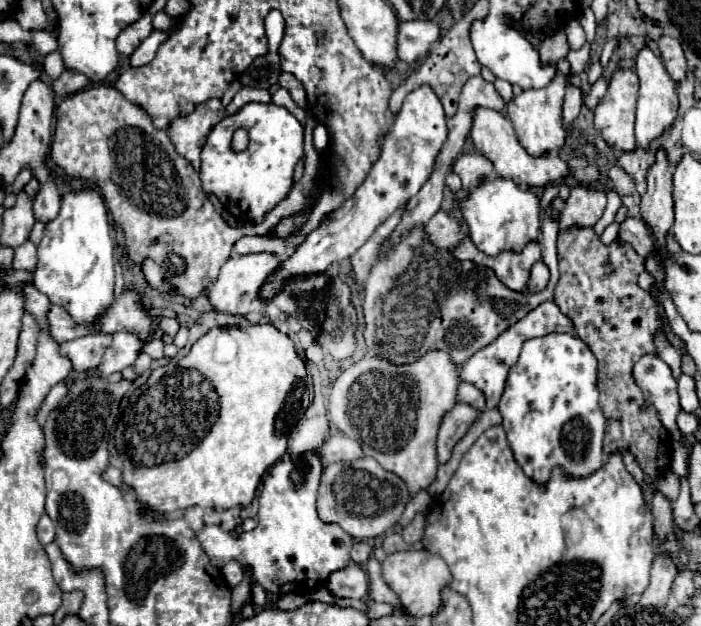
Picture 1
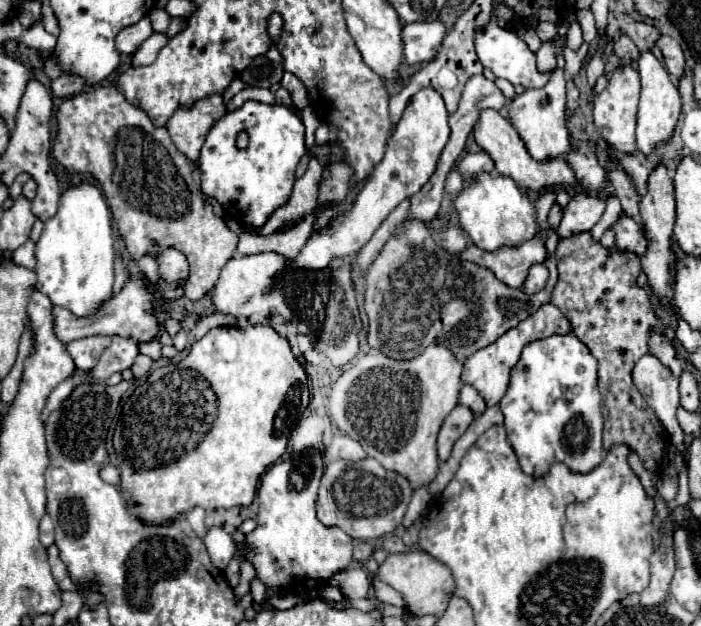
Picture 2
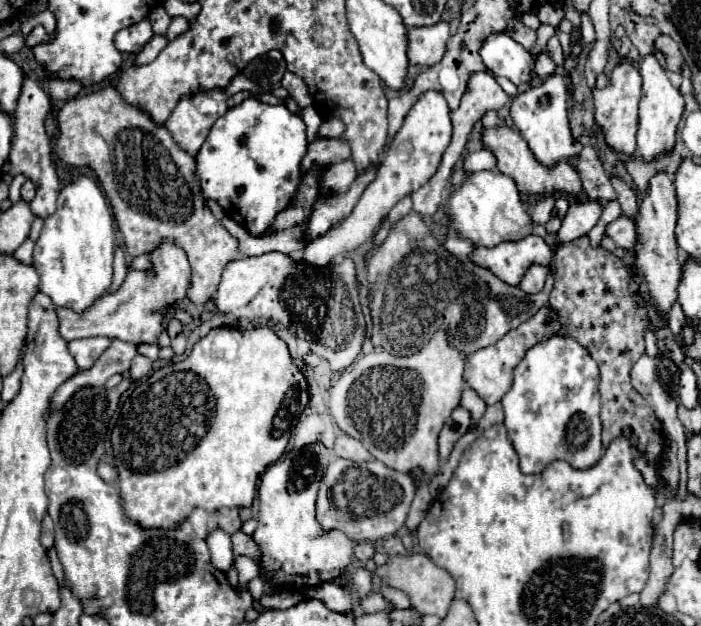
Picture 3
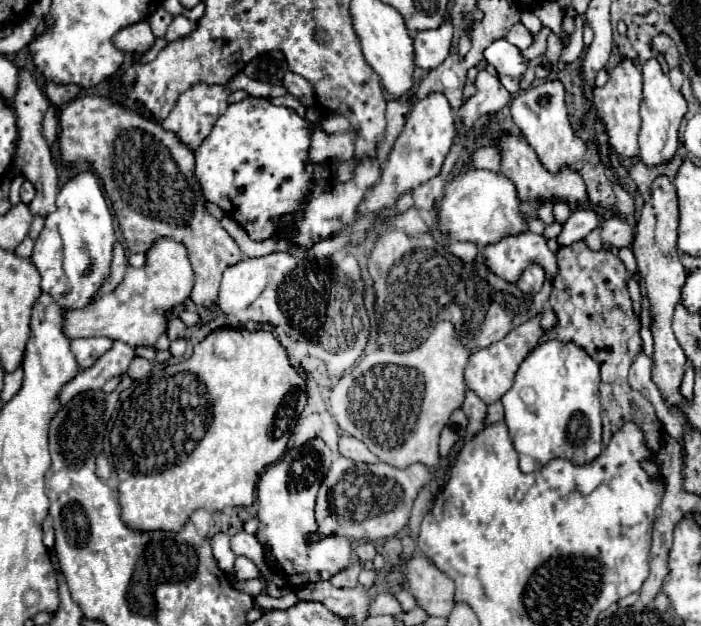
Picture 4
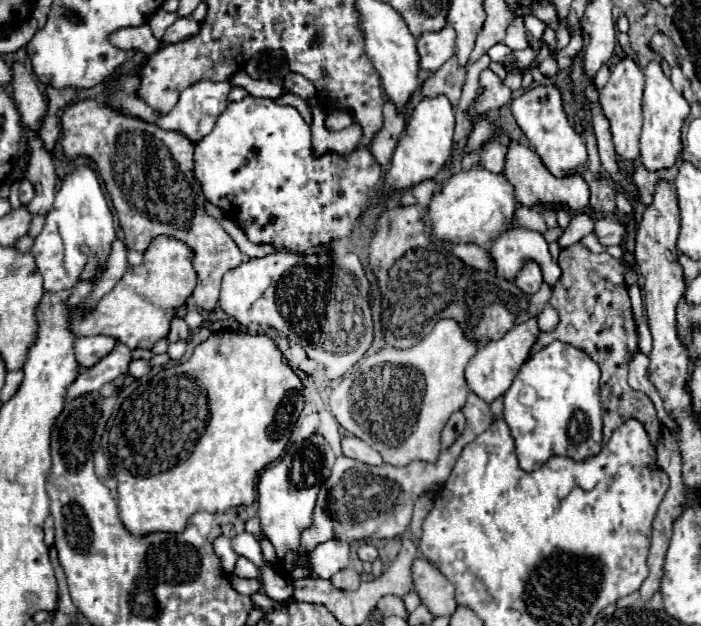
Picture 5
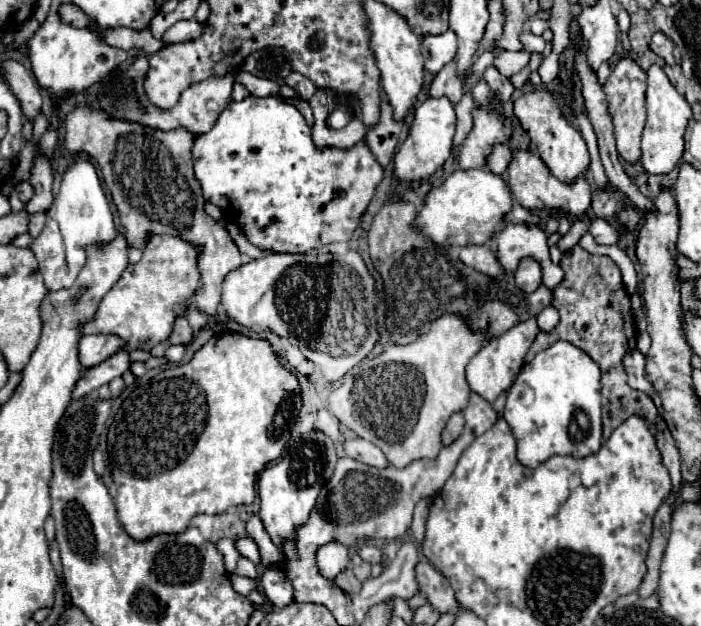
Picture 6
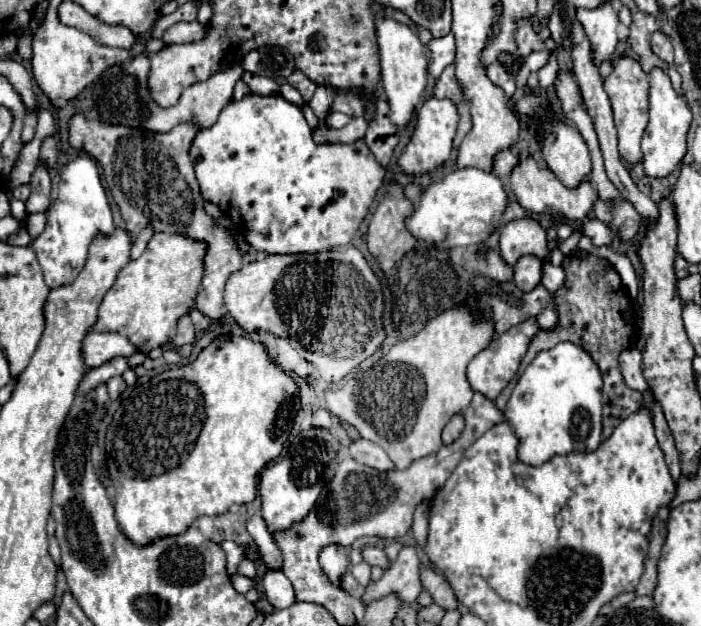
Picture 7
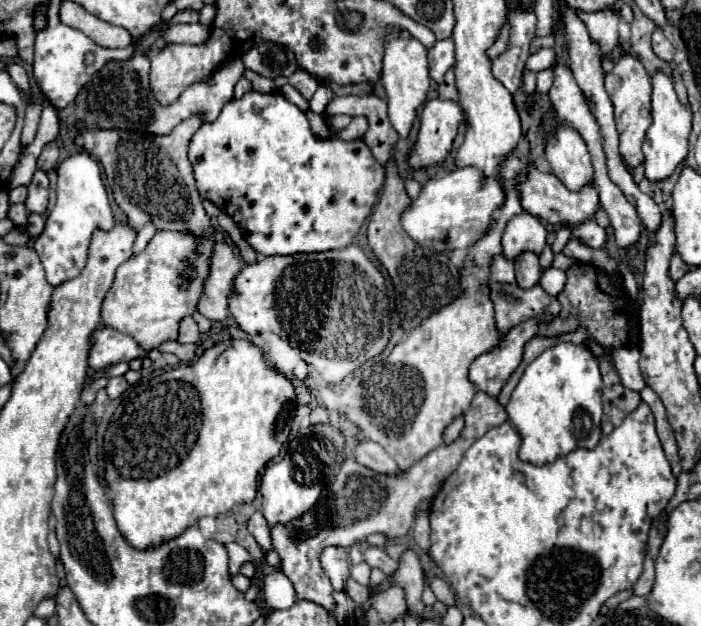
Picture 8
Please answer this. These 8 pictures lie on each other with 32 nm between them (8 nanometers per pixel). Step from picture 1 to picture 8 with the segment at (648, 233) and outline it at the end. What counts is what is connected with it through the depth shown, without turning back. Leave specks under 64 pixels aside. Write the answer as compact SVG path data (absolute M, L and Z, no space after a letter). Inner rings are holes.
M588 220L588 222L572 228L570 240L574 240L574 238L584 240L586 246L590 246L590 248L602 248L602 244L606 242L606 230L600 228L596 220Z

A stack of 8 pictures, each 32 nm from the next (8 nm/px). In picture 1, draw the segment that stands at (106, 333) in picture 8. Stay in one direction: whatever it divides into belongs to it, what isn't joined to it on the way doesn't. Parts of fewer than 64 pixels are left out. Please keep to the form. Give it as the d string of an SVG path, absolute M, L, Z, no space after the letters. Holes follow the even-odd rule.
M94 334L72 342L64 342L60 346L60 352L72 360L76 372L88 372L100 364L102 354L110 346L110 342L112 342L110 334Z

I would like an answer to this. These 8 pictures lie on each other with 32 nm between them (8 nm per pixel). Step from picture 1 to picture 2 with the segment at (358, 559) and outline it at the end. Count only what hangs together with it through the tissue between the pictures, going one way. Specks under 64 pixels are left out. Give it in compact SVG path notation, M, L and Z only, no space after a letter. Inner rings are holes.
M358 542L356 546L354 546L354 560L358 560L358 562L366 562L370 556L372 556L372 546L368 544L368 542Z

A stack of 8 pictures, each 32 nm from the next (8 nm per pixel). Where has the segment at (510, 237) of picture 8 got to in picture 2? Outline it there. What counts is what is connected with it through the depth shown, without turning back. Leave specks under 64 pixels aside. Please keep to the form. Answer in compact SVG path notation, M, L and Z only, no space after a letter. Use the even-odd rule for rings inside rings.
M538 236L526 240L520 246L498 248L496 252L484 252L482 248L476 248L474 244L470 244L460 254L460 258L464 260L490 268L498 280L502 280L504 284L512 288L522 288L528 276L528 268L536 262L544 262L546 256L548 252L546 252L544 240Z

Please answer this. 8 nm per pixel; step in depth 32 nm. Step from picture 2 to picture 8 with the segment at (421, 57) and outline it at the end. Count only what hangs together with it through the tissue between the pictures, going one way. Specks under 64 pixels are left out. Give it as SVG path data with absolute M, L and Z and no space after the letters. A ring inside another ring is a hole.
M452 38L438 40L428 50L428 64L430 64L430 76L438 84L444 80L444 74L454 66L454 42Z

